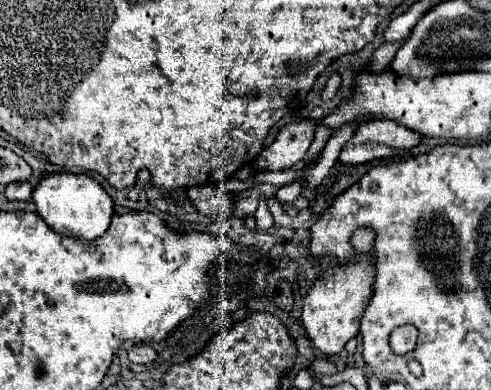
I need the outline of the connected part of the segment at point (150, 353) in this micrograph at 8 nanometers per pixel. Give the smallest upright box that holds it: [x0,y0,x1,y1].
[128,344,156,364]

